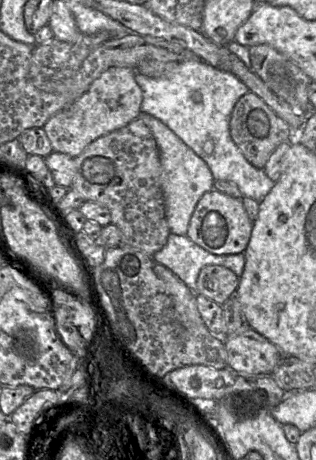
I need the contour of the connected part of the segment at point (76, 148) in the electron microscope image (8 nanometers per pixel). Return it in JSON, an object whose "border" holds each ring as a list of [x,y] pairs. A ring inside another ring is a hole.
{"border":[[[111,67],[92,82],[77,100],[53,115],[44,125],[52,150],[72,158],[97,138],[125,127],[141,114],[143,93],[135,80],[135,68]]]}

